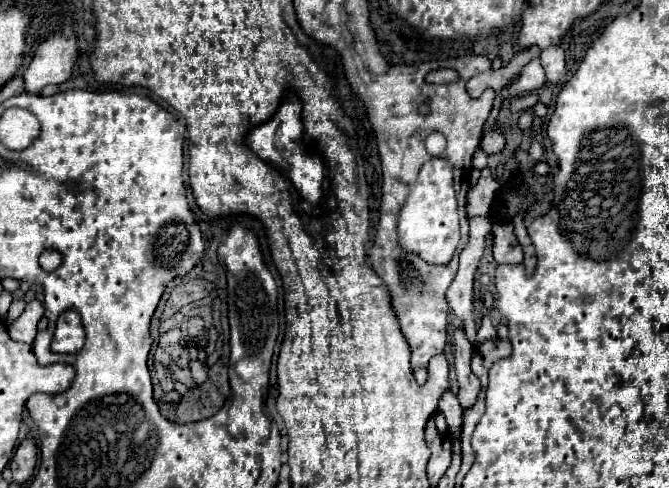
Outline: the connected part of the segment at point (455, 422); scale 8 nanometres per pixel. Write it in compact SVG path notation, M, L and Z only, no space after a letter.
M445 392L439 404L439 412L445 414L447 426L451 432L459 432L461 430L461 404L457 400L457 396L453 396L451 392Z

